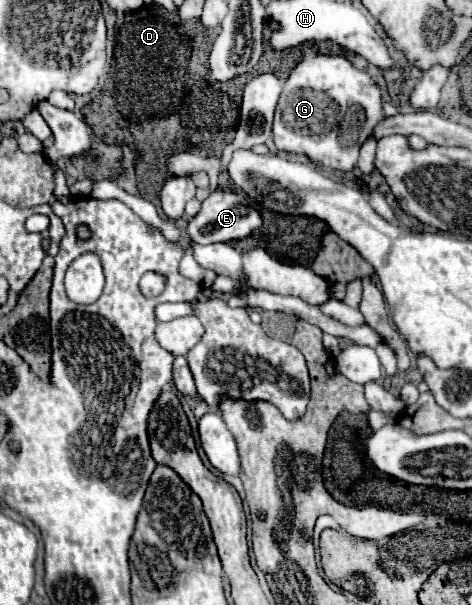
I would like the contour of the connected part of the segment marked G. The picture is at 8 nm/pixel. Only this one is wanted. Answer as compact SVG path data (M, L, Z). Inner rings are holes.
M305 46L301 60L283 86L275 110L273 140L281 152L307 156L325 168L349 172L357 166L361 144L383 120L381 90L365 70L355 68L345 56L317 54L313 46Z

